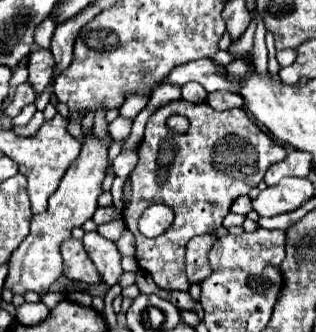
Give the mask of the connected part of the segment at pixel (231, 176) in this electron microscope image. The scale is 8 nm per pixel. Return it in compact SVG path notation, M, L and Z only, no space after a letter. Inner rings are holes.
M170 101L168 105L156 109L146 123L144 139L138 147L140 161L130 173L130 201L124 207L124 223L136 237L136 261L142 271L146 271L154 283L168 291L188 291L188 279L184 273L184 245L204 233L212 233L222 227L222 219L228 215L230 205L236 197L246 195L256 187L270 165L280 163L288 151L266 135L244 109L214 111L208 103L188 103ZM172 113L184 115L190 123L186 133L172 133L166 119ZM162 141L172 141L176 145L176 159L170 165L170 175L164 185L156 183L158 169L158 147ZM154 203L164 203L174 209L176 217L172 227L154 239L144 237L138 231L138 219L146 207Z

